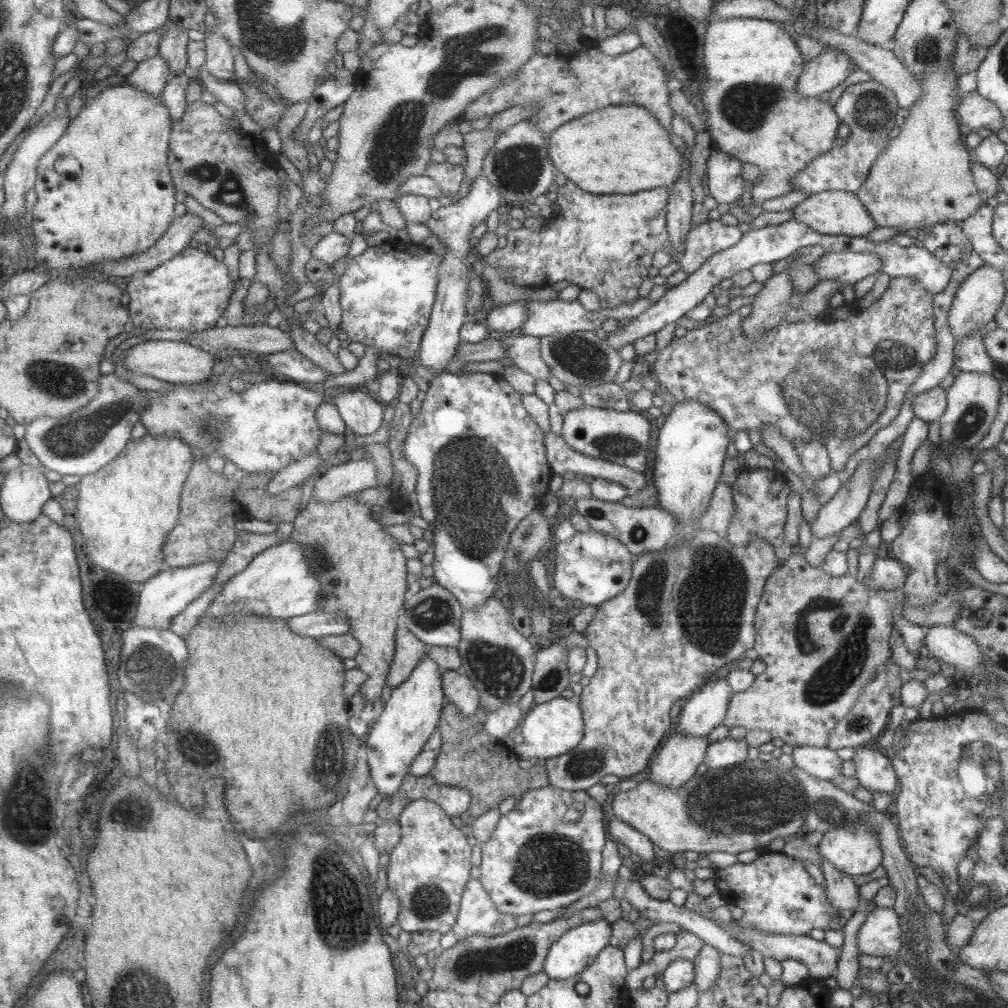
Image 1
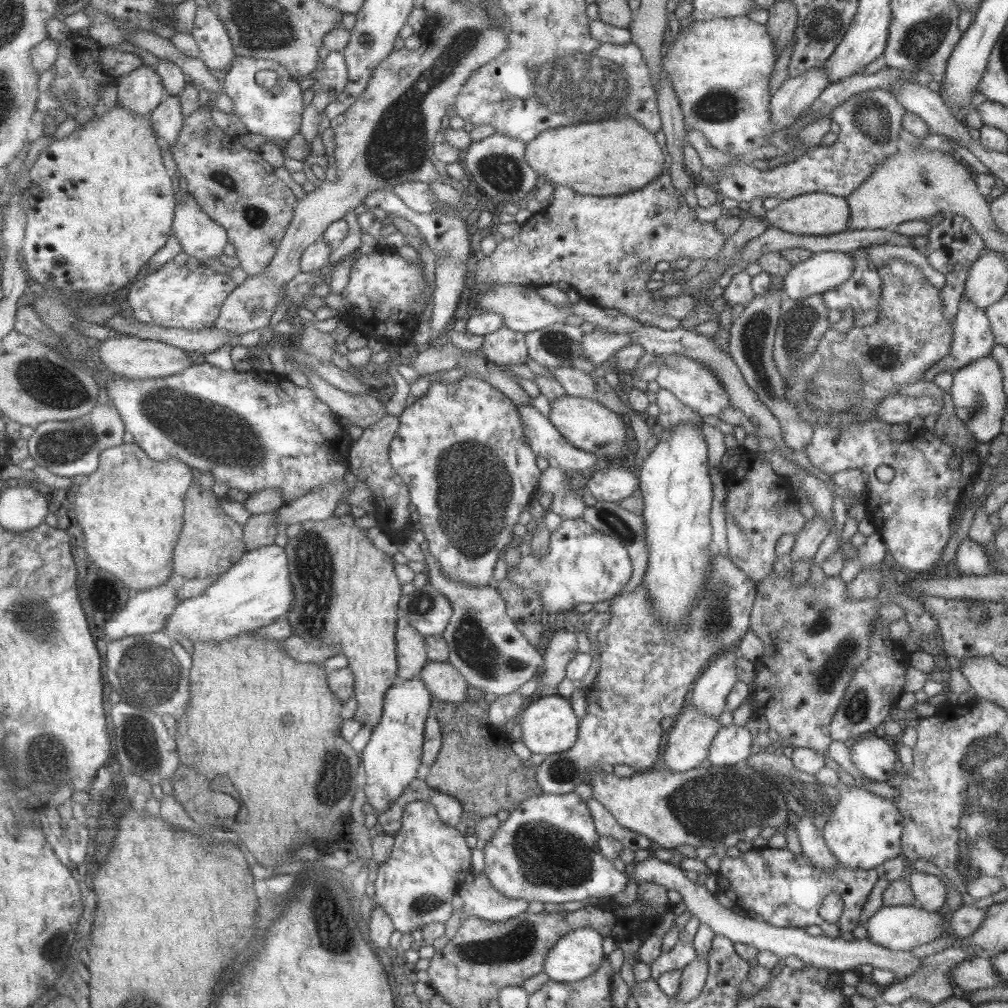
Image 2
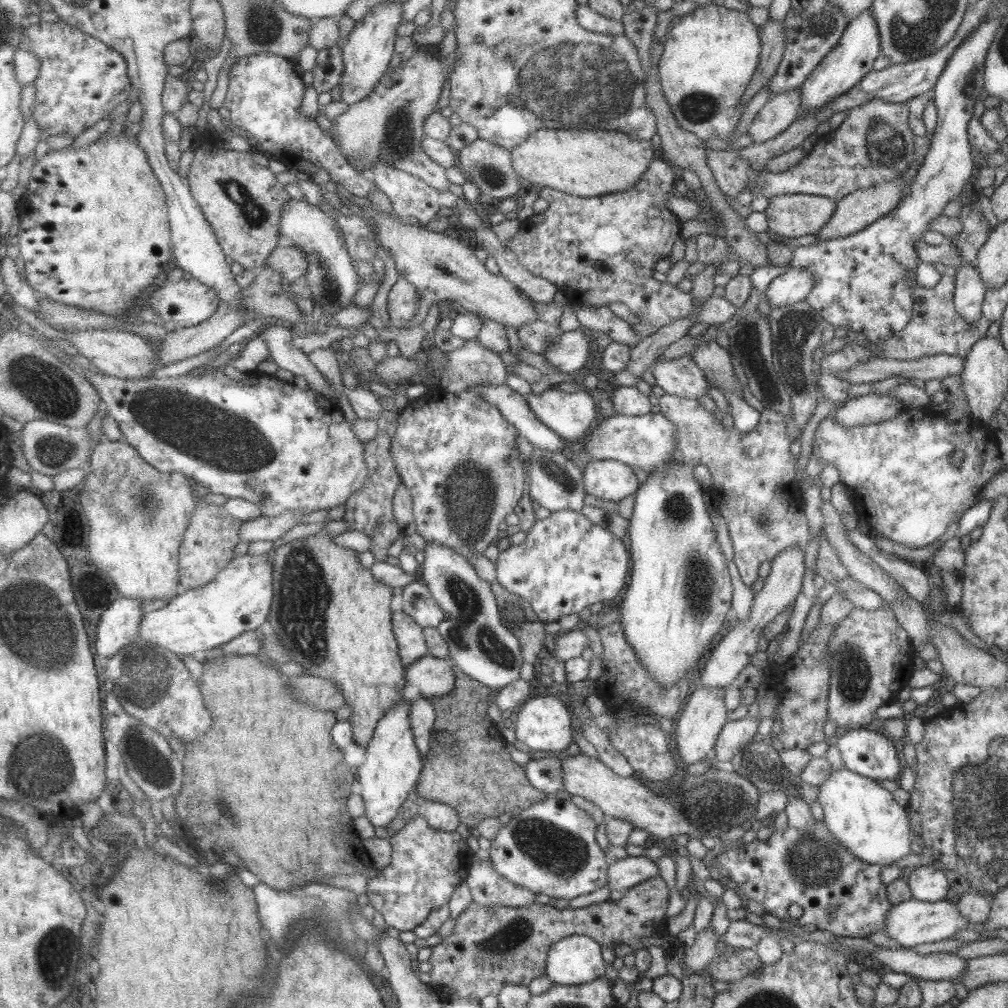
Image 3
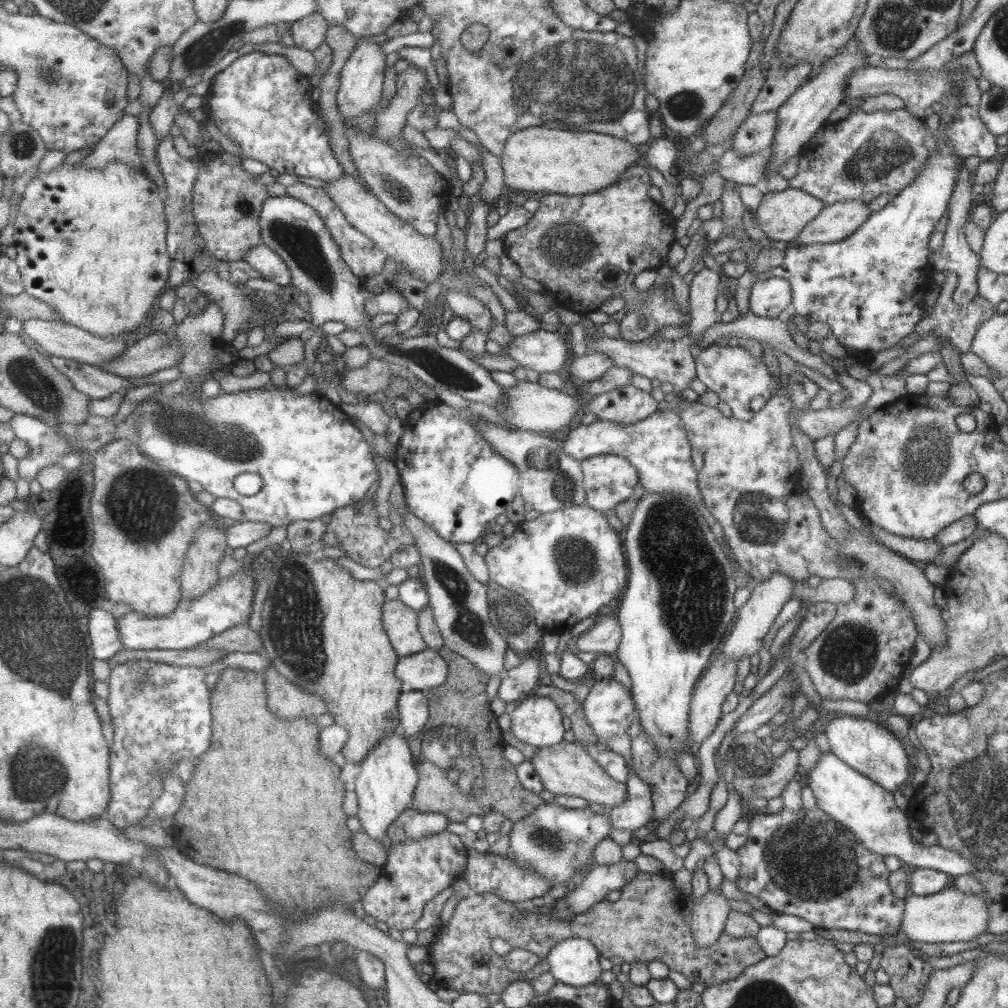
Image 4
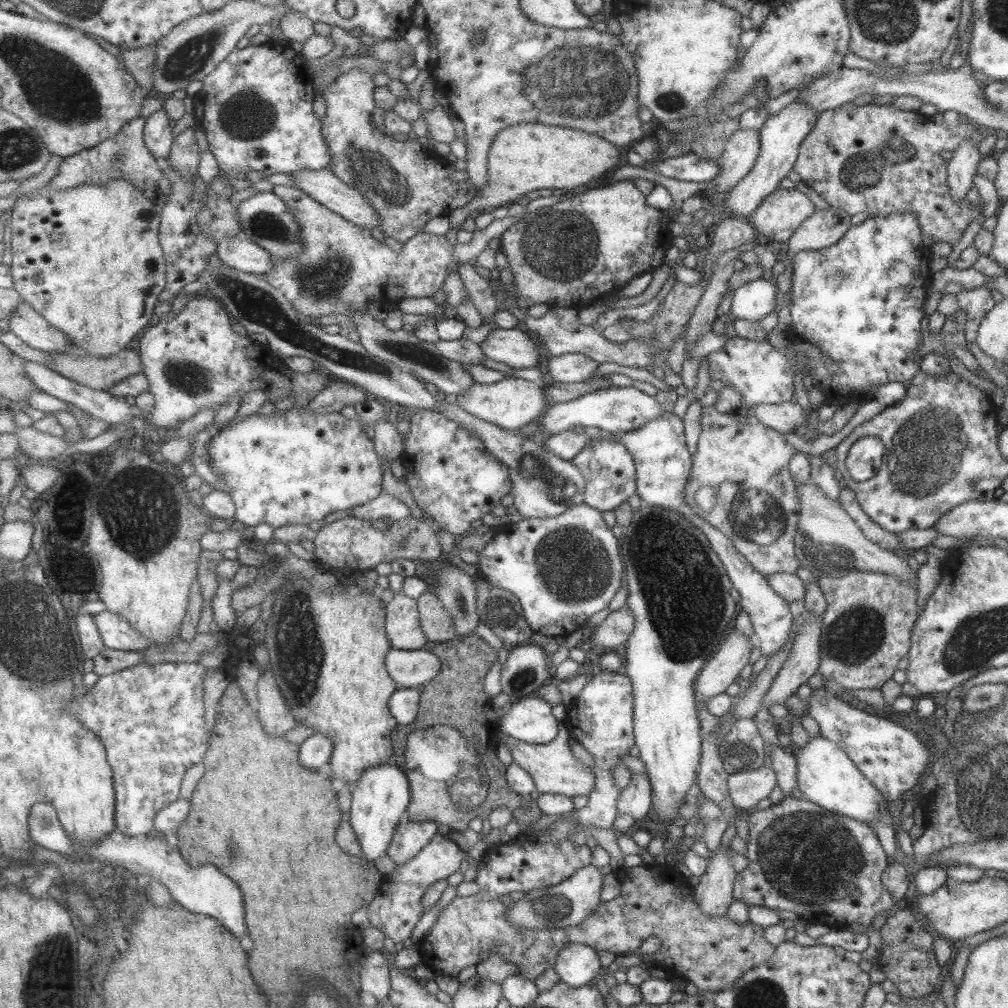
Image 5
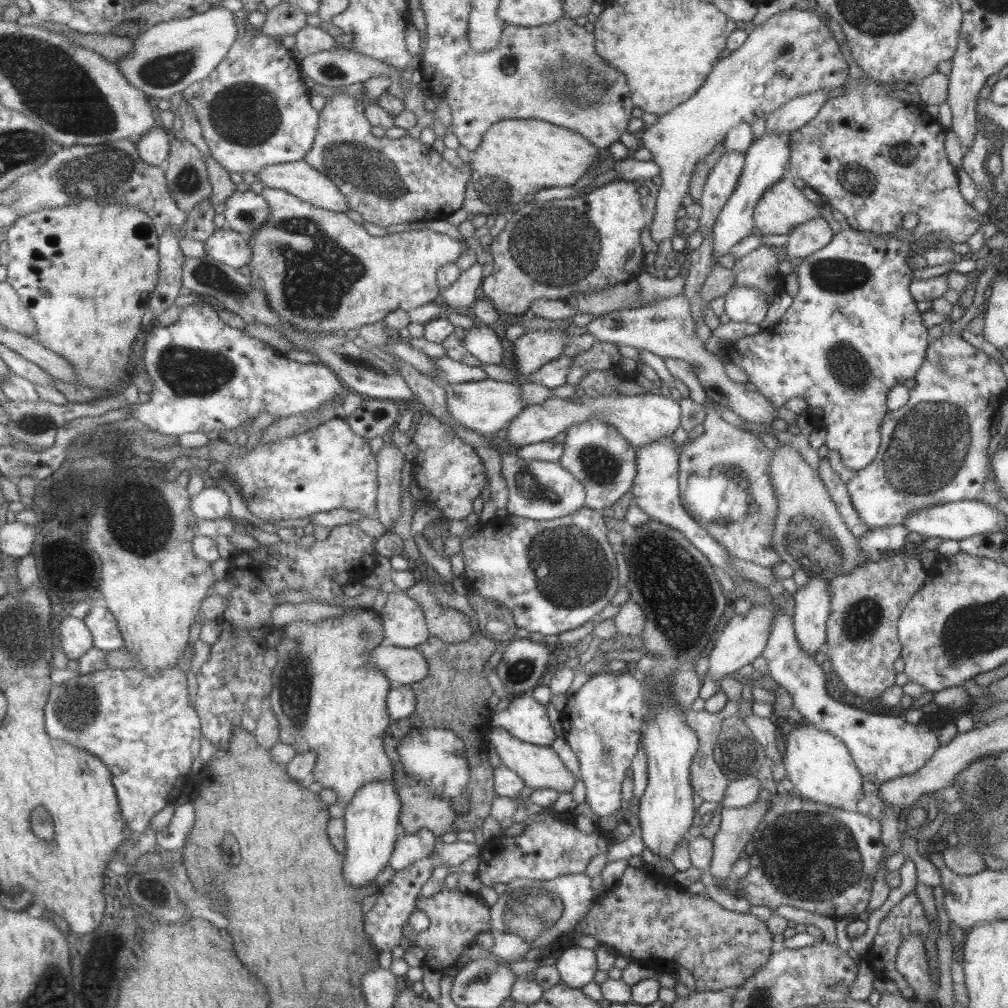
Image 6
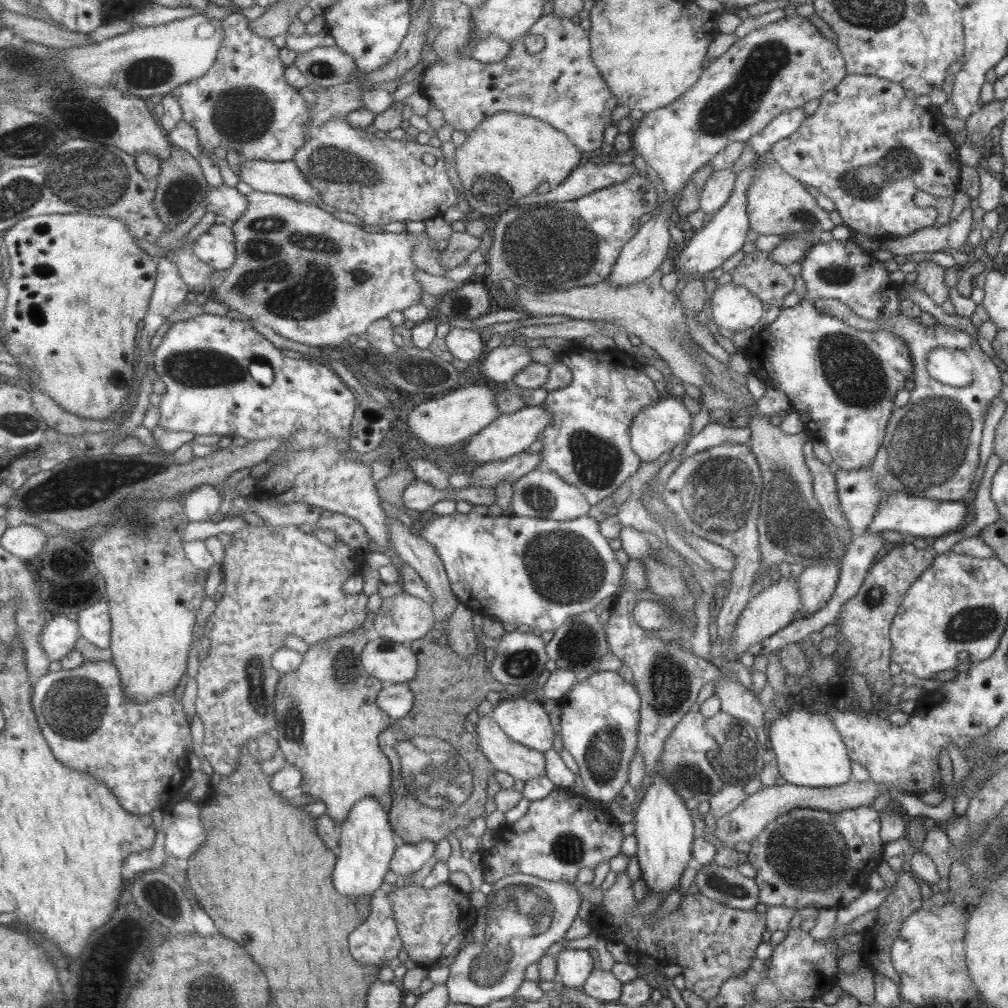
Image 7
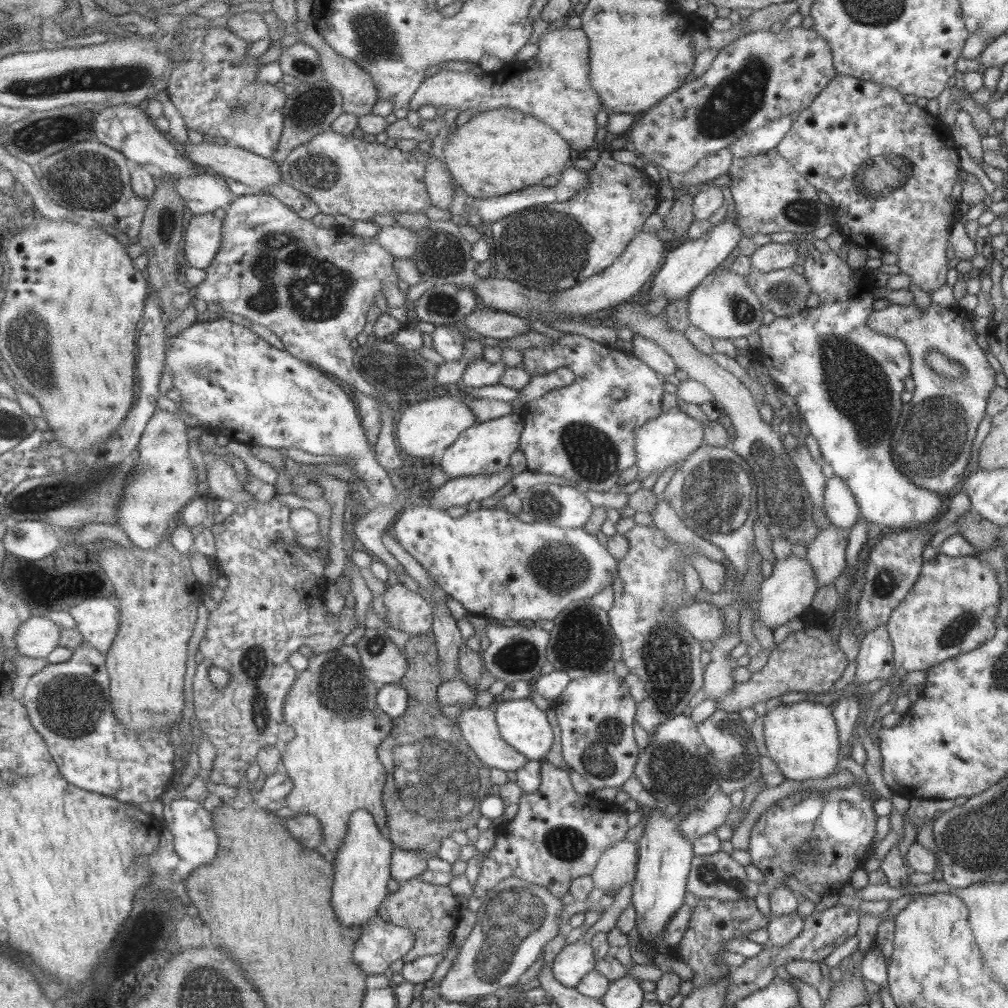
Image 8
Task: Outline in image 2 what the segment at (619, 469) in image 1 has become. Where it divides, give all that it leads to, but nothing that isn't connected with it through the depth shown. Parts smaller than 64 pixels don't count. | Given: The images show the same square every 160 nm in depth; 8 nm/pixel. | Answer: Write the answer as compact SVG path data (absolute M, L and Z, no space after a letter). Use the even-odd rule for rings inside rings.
M517 405L524 437L541 464L561 469L565 474L575 470L593 470L596 455L575 448L532 405Z

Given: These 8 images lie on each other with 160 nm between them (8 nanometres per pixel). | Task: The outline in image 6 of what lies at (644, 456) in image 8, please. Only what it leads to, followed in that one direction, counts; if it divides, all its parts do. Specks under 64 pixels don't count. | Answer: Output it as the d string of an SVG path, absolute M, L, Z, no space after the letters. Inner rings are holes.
M641 393L636 395L608 396L607 398L582 398L582 400L565 400L559 397L546 398L542 404L528 405L508 422L505 430L504 447L525 446L552 439L559 432L563 432L568 426L586 421L589 418L597 418L610 427L618 430L627 442L637 451L642 446L662 436L671 436L679 426L680 408L677 401L671 397L657 394Z

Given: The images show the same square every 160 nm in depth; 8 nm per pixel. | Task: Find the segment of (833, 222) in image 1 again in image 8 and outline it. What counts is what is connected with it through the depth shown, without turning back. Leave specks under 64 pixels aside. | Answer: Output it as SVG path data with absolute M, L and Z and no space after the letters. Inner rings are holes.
M775 149L741 159L733 157L727 175L731 179L728 187L735 207L732 219L742 236L787 231L801 238L808 237L814 228L833 224L826 221L830 210L819 201L817 190L795 172L790 162L785 162Z

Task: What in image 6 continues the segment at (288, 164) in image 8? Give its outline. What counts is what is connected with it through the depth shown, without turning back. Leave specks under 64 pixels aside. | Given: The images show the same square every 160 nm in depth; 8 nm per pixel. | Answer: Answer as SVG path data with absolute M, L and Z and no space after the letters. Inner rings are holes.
M314 84L309 94L320 94L326 101L318 116L313 146L309 148L302 162L333 182L345 197L347 207L359 213L364 221L385 228L402 222L446 220L461 208L465 198L465 188L471 178L469 164L462 164L463 167L460 169L454 168L441 158L439 152L431 146L425 146L417 138L409 138L406 135L395 140L390 140L385 135L376 138L371 134L371 126L363 114L365 103L357 97L343 94L338 88Z

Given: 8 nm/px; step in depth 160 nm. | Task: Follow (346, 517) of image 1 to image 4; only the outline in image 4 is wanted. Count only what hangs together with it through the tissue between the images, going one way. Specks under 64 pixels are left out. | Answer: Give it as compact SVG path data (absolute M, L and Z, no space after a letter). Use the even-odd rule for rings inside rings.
M283 546L279 548L279 557L275 563L272 563L272 569L268 576L268 591L261 607L261 629L259 630L259 638L263 643L263 653L265 653L270 662L272 662L274 670L283 678L287 679L289 683L295 685L295 687L308 692L309 694L316 694L326 706L326 713L333 718L333 722L345 728L348 732L347 741L341 750L341 755L347 763L359 764L365 755L377 746L377 743L383 739L386 734L392 734L392 732L399 728L399 713L397 710L397 697L401 694L400 687L401 682L395 678L393 670L398 656L391 643L383 631L383 624L381 616L383 614L382 607L385 601L385 595L382 585L373 581L361 581L351 578L351 575L340 568L333 559L321 557L319 554L310 555L299 552L294 546Z

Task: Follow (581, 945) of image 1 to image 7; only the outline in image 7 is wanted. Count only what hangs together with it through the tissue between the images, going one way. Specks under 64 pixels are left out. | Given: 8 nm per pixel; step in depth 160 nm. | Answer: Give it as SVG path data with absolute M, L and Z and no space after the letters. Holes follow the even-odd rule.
M562 949L556 958L556 974L565 987L577 989L593 970L593 958L587 949Z

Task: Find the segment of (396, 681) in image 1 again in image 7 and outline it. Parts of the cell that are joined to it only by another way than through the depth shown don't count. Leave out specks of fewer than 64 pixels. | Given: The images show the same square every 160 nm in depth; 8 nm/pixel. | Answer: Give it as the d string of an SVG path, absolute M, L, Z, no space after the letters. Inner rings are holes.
M405 592L382 599L374 615L372 632L397 644L408 645L435 628L430 604Z

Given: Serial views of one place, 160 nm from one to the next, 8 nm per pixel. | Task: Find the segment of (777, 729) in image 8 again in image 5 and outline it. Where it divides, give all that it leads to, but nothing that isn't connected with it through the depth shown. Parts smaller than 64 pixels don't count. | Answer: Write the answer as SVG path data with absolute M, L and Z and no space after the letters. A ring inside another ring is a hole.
M821 735L811 738L803 748L792 749L796 762L796 783L802 797L831 812L870 824L876 821L882 794L861 774L845 754Z

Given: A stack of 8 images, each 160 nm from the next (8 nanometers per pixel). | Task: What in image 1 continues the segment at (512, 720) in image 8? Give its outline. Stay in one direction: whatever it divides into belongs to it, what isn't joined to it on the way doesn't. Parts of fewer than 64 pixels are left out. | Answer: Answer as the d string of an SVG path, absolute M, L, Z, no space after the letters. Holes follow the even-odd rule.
M561 697L549 699L532 706L525 711L525 715L519 724L523 743L511 745L517 758L536 761L540 759L565 757L577 747L583 738L583 721L579 705L576 700Z

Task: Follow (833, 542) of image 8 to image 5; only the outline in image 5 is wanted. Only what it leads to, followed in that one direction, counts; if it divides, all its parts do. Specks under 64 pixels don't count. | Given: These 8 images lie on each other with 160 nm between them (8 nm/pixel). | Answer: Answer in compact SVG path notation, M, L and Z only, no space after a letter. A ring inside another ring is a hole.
M809 610L803 611L799 616L792 618L792 628L795 629L795 640L791 646L791 652L783 665L779 668L776 678L773 680L769 691L762 698L760 709L766 709L773 704L784 704L789 696L795 692L803 692L805 690L805 682L808 678L817 672L820 662L819 656L819 637L821 637L821 622L822 616L813 616Z

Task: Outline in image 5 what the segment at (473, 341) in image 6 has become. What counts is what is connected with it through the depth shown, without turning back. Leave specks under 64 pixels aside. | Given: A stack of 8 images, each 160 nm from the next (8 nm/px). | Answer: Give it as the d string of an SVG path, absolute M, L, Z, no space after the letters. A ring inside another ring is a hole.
M495 327L478 345L485 357L503 362L510 368L535 367L542 353L537 350L535 342L525 335L525 331L517 327Z

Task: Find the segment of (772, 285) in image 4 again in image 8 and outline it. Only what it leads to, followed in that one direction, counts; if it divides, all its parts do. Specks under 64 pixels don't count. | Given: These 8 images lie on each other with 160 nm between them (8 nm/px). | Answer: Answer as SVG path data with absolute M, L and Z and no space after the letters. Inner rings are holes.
M715 268L688 294L687 320L710 338L733 339L753 334L762 324L764 308L742 276Z

